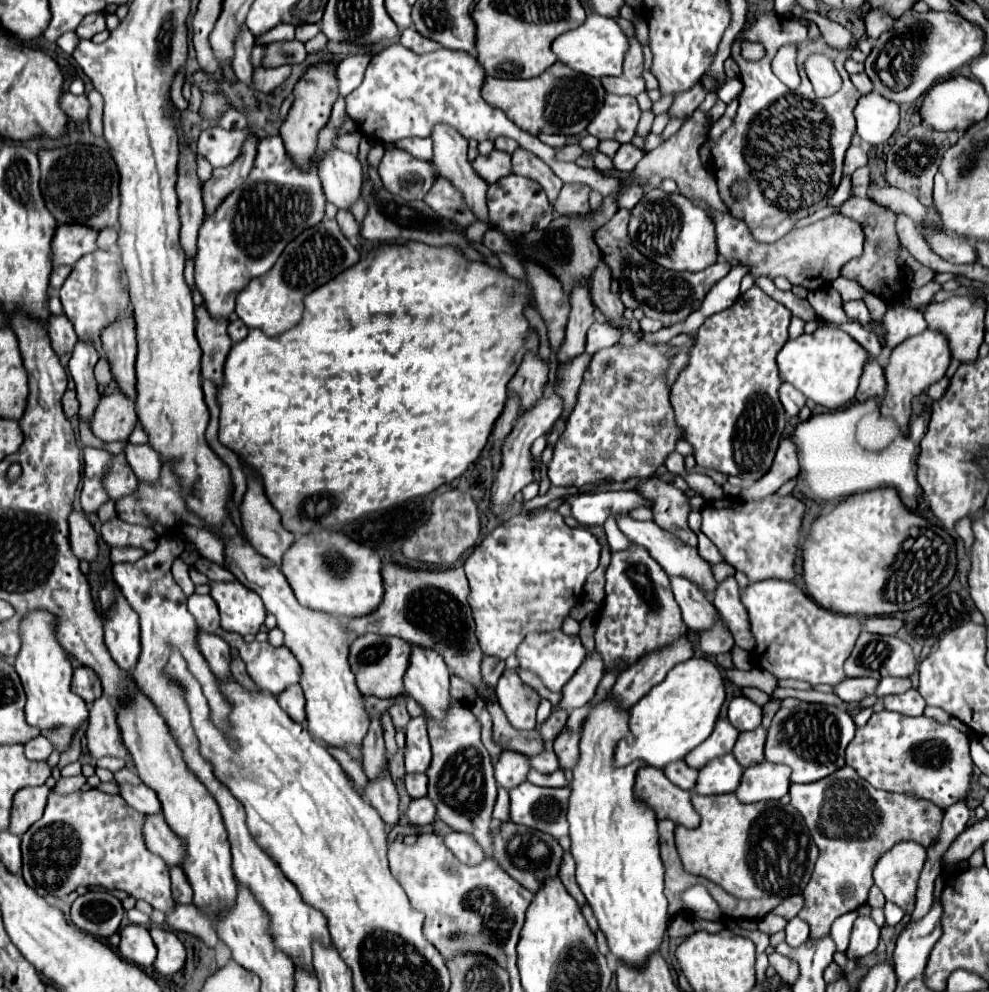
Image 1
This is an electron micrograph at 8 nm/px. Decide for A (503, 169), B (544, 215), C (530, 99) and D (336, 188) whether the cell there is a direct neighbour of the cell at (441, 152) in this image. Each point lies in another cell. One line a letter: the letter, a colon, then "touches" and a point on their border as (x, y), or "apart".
A: touches (478, 174)
B: touches (486, 204)
C: apart
D: apart

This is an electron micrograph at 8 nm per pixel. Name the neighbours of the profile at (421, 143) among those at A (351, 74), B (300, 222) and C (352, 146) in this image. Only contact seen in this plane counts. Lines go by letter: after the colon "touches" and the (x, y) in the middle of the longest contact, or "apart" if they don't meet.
A: apart
B: apart
C: apart

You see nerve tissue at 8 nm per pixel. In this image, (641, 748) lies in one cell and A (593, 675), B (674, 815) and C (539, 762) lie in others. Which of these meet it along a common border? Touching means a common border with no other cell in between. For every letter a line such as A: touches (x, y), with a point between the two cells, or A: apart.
A: apart
B: touches (655, 766)
C: apart

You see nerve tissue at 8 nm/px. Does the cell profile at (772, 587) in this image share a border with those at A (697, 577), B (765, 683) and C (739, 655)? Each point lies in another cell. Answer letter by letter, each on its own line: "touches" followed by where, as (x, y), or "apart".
A: apart
B: touches (767, 670)
C: touches (751, 659)

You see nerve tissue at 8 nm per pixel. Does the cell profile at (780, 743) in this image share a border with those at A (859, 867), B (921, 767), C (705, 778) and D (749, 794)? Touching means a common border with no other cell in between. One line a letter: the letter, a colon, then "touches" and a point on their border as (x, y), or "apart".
A: touches (820, 778)
B: touches (847, 745)
C: apart
D: touches (781, 764)

